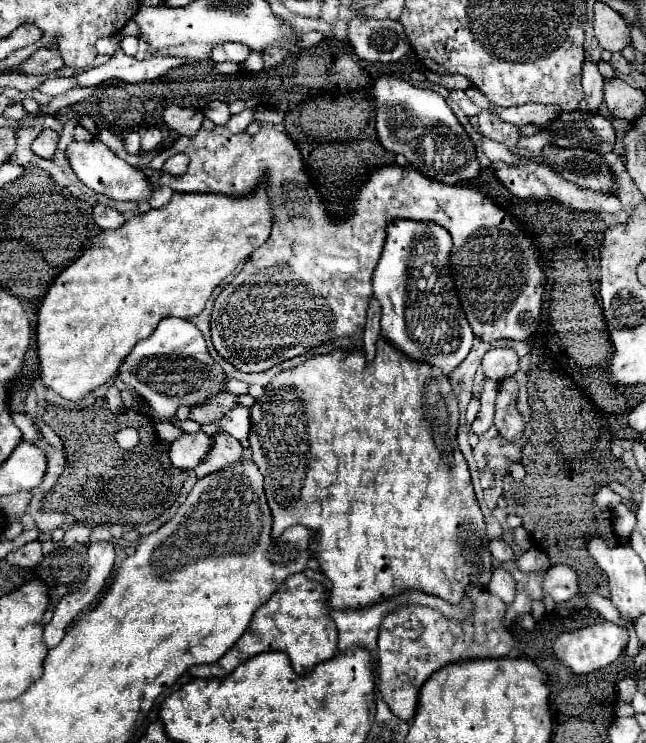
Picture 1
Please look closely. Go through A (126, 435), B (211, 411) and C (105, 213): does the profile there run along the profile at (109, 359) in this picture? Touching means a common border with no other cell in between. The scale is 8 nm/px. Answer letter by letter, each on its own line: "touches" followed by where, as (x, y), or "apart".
A: apart
B: apart
C: touches (117, 227)

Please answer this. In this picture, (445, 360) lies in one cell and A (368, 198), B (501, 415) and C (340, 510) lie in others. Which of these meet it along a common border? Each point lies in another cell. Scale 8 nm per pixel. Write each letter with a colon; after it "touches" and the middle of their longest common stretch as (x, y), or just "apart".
A: touches (449, 262)
B: apart
C: touches (412, 359)

